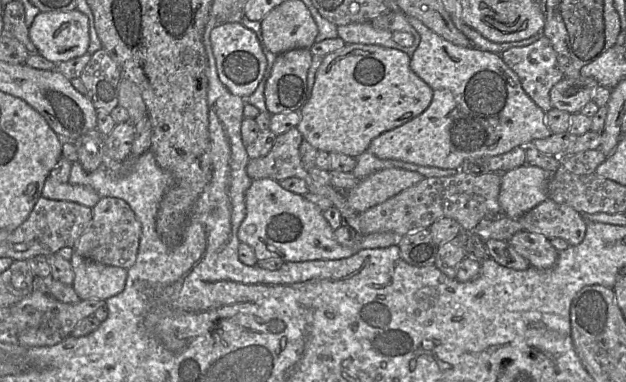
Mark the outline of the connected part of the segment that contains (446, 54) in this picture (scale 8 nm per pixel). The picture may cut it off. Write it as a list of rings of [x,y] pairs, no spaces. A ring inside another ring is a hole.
[[[407,17],[407,21],[420,36],[418,46],[411,55],[410,68],[432,89],[432,101],[417,117],[373,139],[367,152],[384,160],[455,169],[465,162],[504,154],[552,135],[545,123],[545,112],[525,92],[518,75],[506,65],[500,54],[477,47],[456,46],[439,37],[416,18]]]

